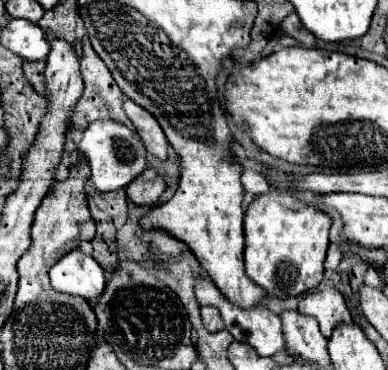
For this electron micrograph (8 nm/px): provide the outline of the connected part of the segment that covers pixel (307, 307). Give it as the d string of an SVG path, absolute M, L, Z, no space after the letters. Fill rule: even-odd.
M323 287L307 293L299 301L299 311L317 317L321 333L325 337L331 337L335 325L351 321L351 313L345 305L345 299L335 287Z

